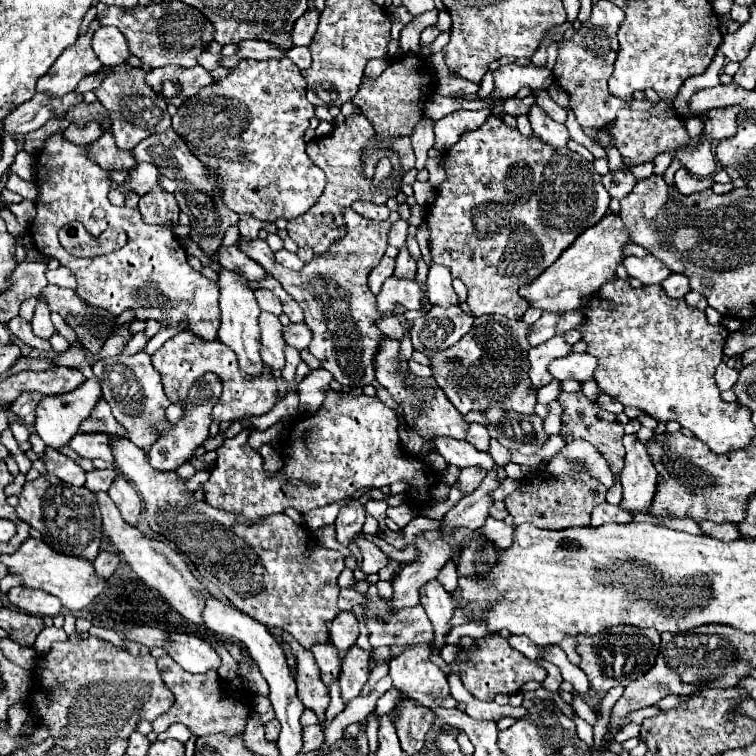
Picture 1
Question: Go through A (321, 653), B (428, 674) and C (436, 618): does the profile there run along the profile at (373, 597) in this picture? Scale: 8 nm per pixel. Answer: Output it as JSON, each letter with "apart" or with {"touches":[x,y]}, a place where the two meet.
{"A":"apart","B":{"touches":[418,643]},"C":{"touches":[428,618]}}

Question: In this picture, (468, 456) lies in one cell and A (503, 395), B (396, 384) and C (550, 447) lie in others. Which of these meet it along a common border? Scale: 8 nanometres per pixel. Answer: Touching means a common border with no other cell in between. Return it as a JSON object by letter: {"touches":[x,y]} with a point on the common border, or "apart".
{"A":"apart","B":{"touches":[455,438]},"C":"apart"}

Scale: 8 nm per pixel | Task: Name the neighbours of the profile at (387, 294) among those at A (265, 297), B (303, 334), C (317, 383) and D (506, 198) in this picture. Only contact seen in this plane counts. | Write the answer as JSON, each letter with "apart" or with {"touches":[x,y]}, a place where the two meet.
{"A":"apart","B":"apart","C":"apart","D":"apart"}

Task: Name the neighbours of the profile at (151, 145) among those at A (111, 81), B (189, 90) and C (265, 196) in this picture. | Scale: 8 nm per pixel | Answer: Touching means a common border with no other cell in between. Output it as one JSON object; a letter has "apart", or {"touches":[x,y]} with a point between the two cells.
{"A":{"touches":[150,135]},"B":"apart","C":{"touches":[206,170]}}

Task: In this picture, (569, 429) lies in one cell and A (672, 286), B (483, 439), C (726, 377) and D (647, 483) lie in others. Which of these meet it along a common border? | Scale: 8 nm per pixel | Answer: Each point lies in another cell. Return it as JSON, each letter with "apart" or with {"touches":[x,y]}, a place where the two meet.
{"A":"apart","B":"apart","C":"apart","D":{"touches":[625,452]}}

